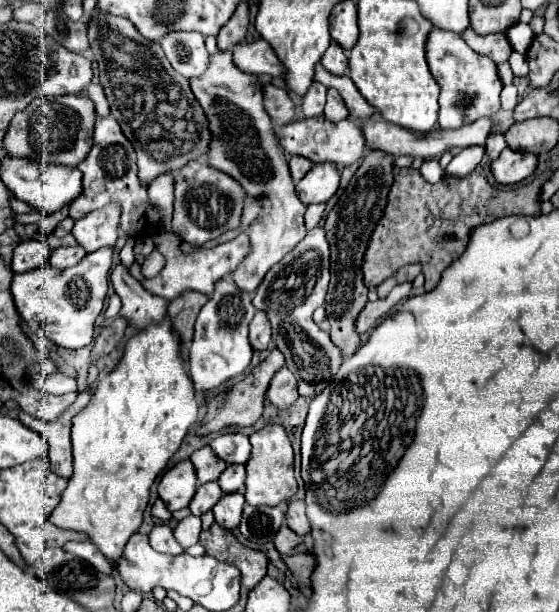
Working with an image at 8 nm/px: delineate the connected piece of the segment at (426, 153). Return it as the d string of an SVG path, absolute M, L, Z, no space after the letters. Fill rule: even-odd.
M482 118L482 120L476 120L474 124L468 124L466 128L458 128L458 130L438 130L438 132L432 130L428 134L416 134L416 132L410 132L406 128L398 128L396 124L390 124L384 120L378 120L378 122L368 120L362 124L362 134L366 140L366 148L370 148L370 150L382 150L382 152L388 152L392 156L412 156L412 158L430 160L430 158L444 154L452 146L466 148L466 146L474 146L474 144L484 144L492 126L494 126L492 118Z

